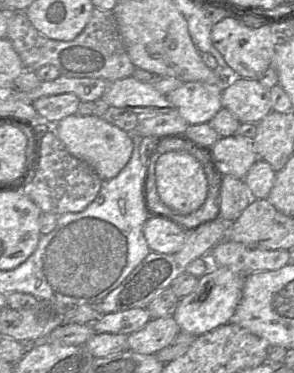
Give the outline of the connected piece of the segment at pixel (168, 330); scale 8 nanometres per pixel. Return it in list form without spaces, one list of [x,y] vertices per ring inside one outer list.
[[[173,317],[151,319],[144,327],[128,335],[128,350],[156,354],[181,332]]]

